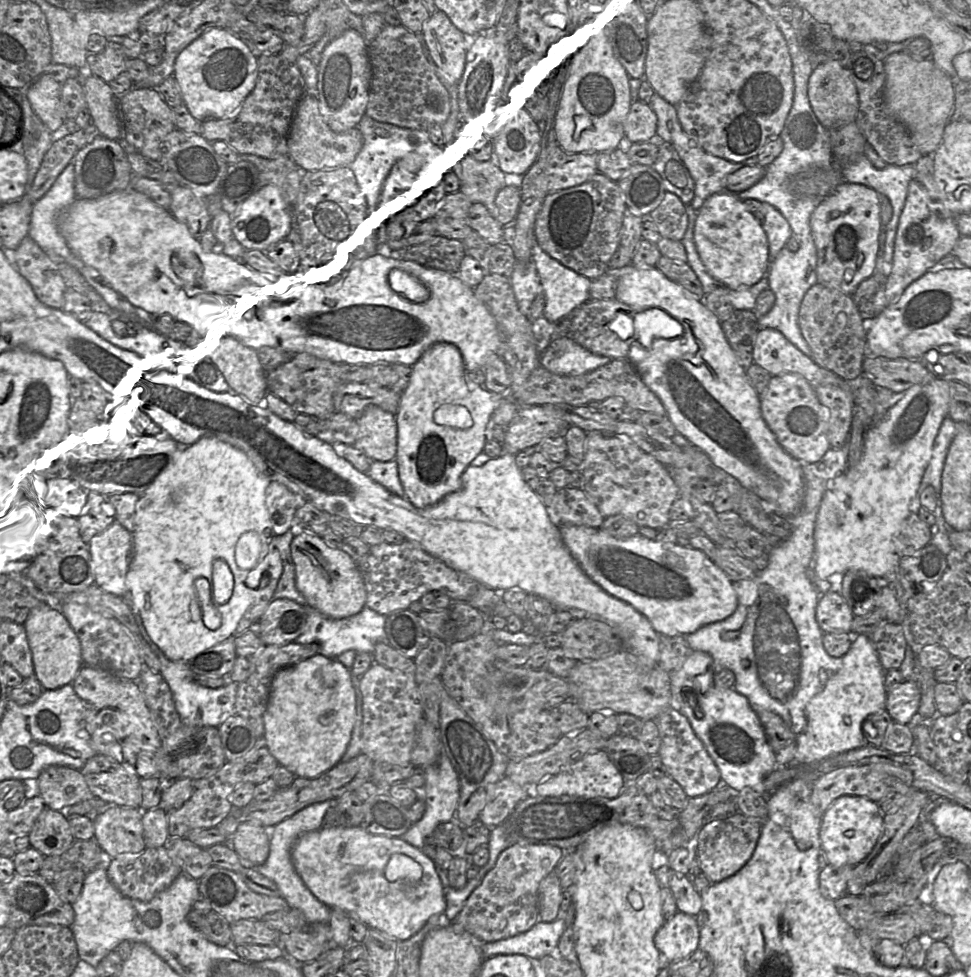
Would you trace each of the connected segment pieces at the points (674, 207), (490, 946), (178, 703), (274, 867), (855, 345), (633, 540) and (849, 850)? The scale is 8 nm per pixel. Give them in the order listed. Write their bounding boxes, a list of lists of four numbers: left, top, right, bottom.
[[650,192,688,241],[481,908,567,959],[146,640,239,728],[240,800,335,925],[798,283,867,380],[560,525,738,637],[821,795,884,867]]

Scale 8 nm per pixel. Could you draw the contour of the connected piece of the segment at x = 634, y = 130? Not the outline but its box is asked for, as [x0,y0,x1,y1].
[623,101,657,142]

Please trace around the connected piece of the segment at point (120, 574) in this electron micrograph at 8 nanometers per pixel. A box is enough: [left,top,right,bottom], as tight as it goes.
[81,516,130,596]

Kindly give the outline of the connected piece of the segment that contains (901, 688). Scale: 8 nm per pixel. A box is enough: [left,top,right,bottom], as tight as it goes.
[885,681,921,724]

